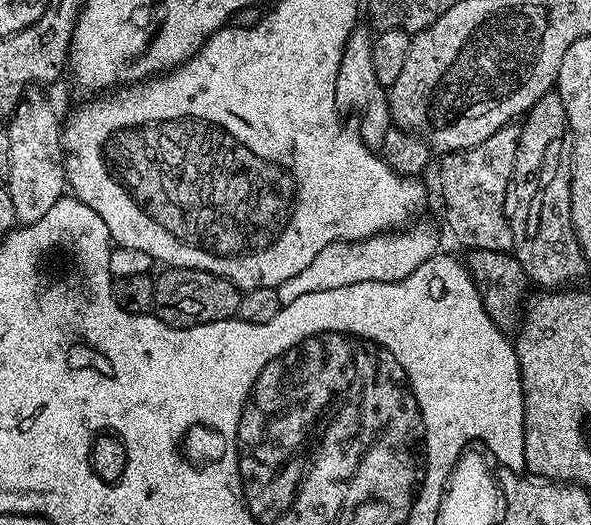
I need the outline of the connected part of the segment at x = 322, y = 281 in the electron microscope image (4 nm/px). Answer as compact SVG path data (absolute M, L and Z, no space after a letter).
M409 226L399 233L385 233L383 235L371 235L369 239L360 239L357 243L331 243L302 269L302 273L294 273L290 281L282 281L282 285L276 288L278 301L283 305L290 301L298 301L298 297L306 293L322 293L322 289L342 289L342 285L358 285L362 281L394 281L395 279L405 279L412 273L422 261L426 261L430 256L437 254L436 235L428 227Z

